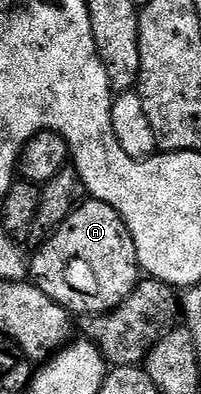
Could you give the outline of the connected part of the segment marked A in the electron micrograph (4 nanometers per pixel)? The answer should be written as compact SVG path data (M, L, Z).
M92 198L78 203L77 207L73 209L73 213L53 231L52 236L32 255L32 283L43 294L47 294L47 298L61 304L70 314L100 316L103 312L109 312L113 308L119 307L139 283L139 265L135 243L133 243L132 236L124 224L124 218L111 206Z

